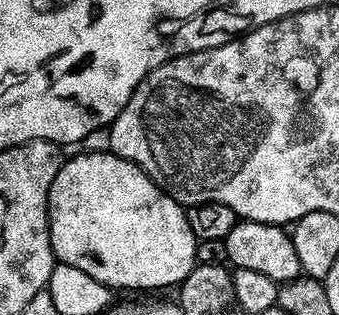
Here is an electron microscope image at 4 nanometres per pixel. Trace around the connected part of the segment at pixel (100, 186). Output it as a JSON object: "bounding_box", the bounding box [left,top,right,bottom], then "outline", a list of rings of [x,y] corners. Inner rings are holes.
{"bounding_box":[47,150,197,288],"outline":[[[110,150],[104,152],[83,152],[80,156],[64,159],[57,178],[53,178],[51,193],[47,199],[47,219],[51,222],[51,249],[55,252],[56,261],[60,264],[77,266],[77,270],[85,270],[89,278],[97,278],[106,288],[167,288],[182,284],[183,279],[195,269],[195,245],[197,243],[193,230],[189,230],[189,222],[184,205],[174,200],[170,194],[155,185],[136,164],[125,158],[116,156]]]}

